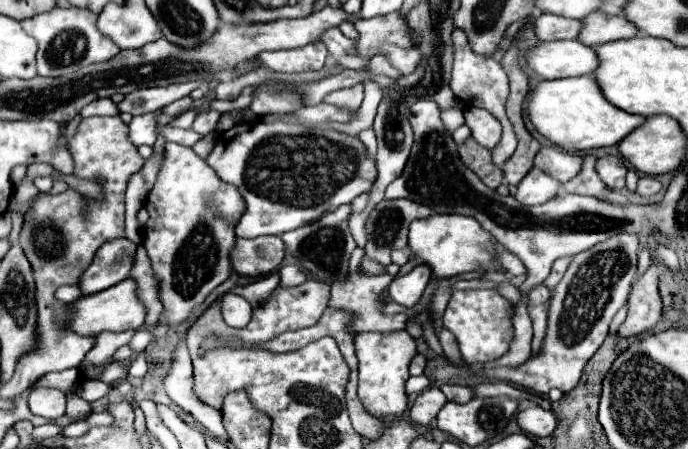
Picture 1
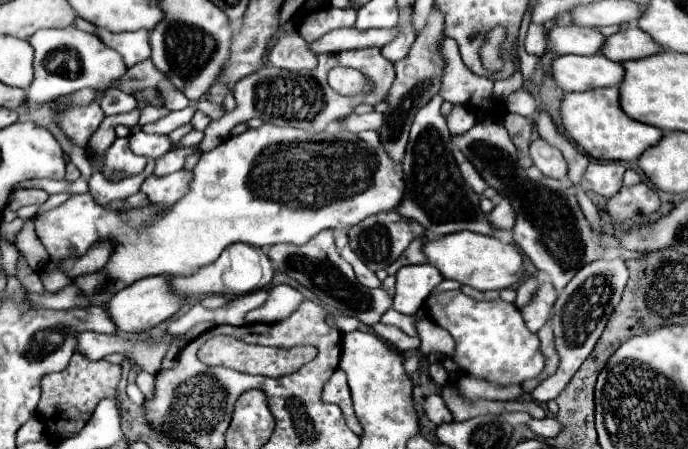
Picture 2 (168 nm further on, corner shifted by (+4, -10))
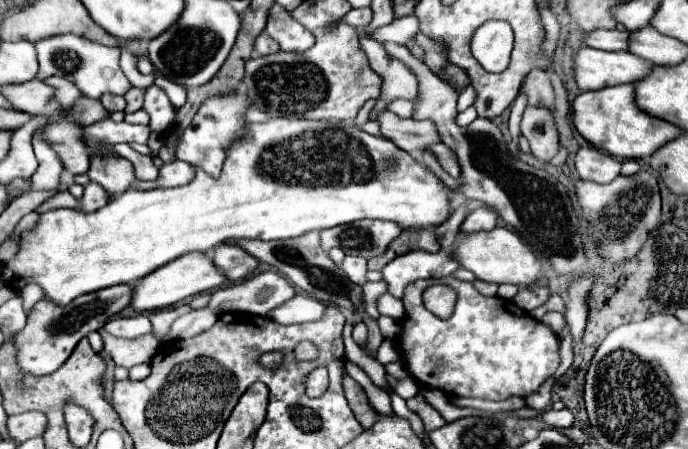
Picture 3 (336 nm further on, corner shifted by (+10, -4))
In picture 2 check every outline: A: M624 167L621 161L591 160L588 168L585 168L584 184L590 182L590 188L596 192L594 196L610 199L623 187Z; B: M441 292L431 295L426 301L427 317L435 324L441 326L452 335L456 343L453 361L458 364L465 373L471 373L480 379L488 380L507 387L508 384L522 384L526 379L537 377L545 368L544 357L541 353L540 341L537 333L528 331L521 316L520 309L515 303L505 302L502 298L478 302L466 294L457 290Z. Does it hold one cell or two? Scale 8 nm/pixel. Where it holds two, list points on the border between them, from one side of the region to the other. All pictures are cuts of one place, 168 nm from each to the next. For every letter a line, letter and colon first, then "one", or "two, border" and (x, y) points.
A: one
B: one

